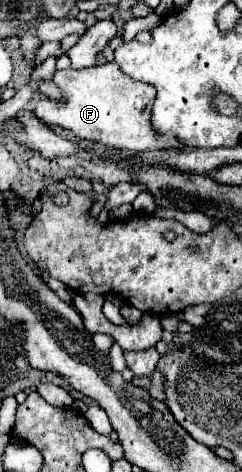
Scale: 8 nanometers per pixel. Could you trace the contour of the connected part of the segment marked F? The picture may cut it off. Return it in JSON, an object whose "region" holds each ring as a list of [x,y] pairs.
{"region":[[[102,63],[102,65],[94,65],[94,67],[86,67],[86,69],[66,69],[66,71],[56,71],[54,73],[54,83],[56,87],[62,91],[62,99],[54,101],[48,97],[40,97],[36,103],[36,117],[44,123],[44,125],[56,125],[62,129],[72,131],[78,139],[86,139],[86,141],[94,141],[94,143],[102,143],[110,149],[122,149],[122,151],[158,151],[158,149],[176,149],[176,147],[184,147],[182,143],[178,143],[172,137],[162,137],[154,133],[152,125],[150,125],[150,109],[156,97],[156,89],[148,83],[142,81],[134,81],[128,75],[124,75],[120,71],[120,67],[116,63]]]}

